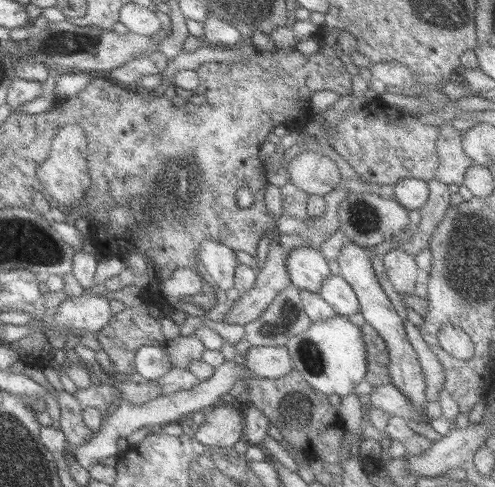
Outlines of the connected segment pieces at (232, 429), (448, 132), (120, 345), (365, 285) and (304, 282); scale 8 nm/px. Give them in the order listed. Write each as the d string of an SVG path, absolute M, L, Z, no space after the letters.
M219 403L209 408L194 438L217 450L234 446L243 436L243 408Z
M450 122L439 127L436 154L439 165L433 180L448 185L461 186L465 172L475 164L475 160L463 151L463 132L454 128Z
M143 299L143 303L136 307L126 307L122 312L114 315L112 314L108 325L98 333L98 341L100 345L102 345L102 350L108 354L109 360L112 363L112 368L114 368L117 373L128 374L129 376L136 373L134 359L137 350L142 346L160 346L164 348L166 345L167 340L161 331L161 324L158 320L152 317L152 314L144 301L145 299Z
M346 242L340 255L338 256L338 264L340 265L339 276L350 286L357 296L362 316L366 323L376 331L376 333L384 340L388 348L388 355L390 355L387 366L391 383L401 390L411 405L421 412L423 416L423 423L429 424L432 420L428 417L426 406L429 400L426 396L426 379L424 378L424 371L420 366L420 361L412 344L406 338L406 330L404 330L404 323L402 317L396 312L394 306L384 292L384 289L378 283L375 276L374 268L370 256L368 256L367 248L360 248L352 242Z
M296 248L286 259L286 272L291 285L310 292L318 293L322 283L331 276L327 259L314 248Z

